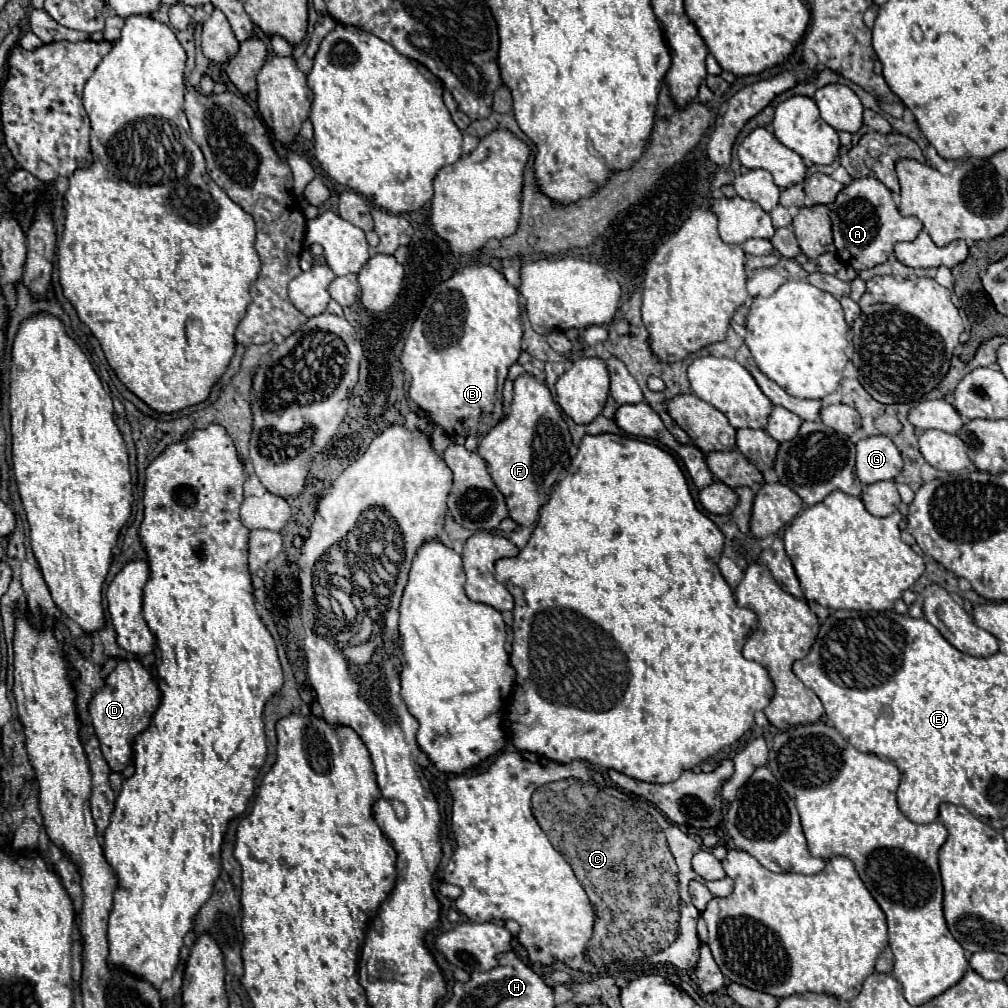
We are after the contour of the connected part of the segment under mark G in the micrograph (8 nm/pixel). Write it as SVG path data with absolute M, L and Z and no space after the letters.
M870 436L856 444L856 474L862 484L894 480L902 472L902 456L888 436Z

